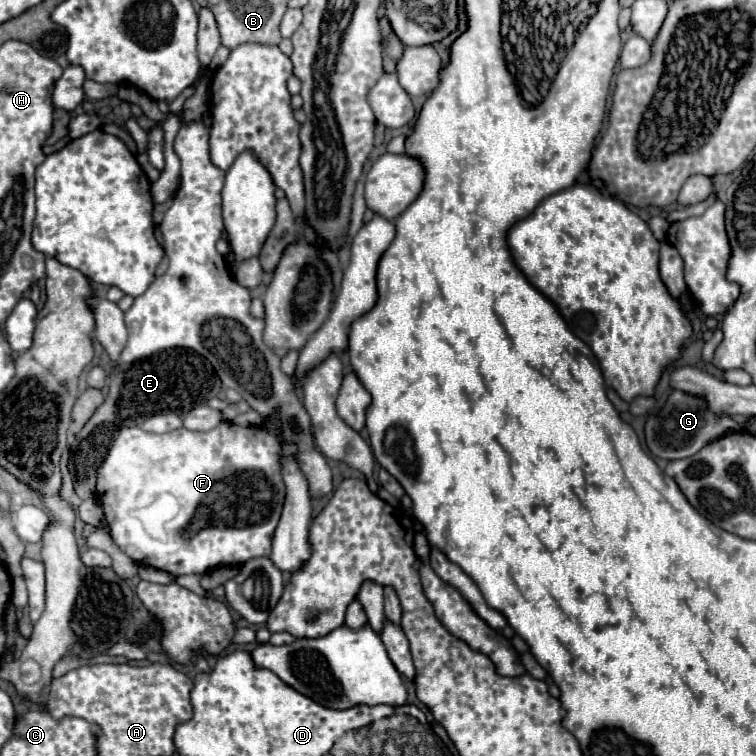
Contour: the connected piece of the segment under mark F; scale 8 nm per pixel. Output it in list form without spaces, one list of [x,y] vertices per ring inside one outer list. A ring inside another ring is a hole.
[[[222,421],[218,427],[204,433],[176,429],[164,435],[148,433],[140,427],[126,427],[118,431],[98,469],[96,497],[102,505],[106,525],[112,531],[112,541],[132,561],[166,571],[174,577],[206,573],[214,567],[242,565],[248,559],[270,555],[274,529],[286,499],[280,457],[280,441],[266,427],[240,427]]]

